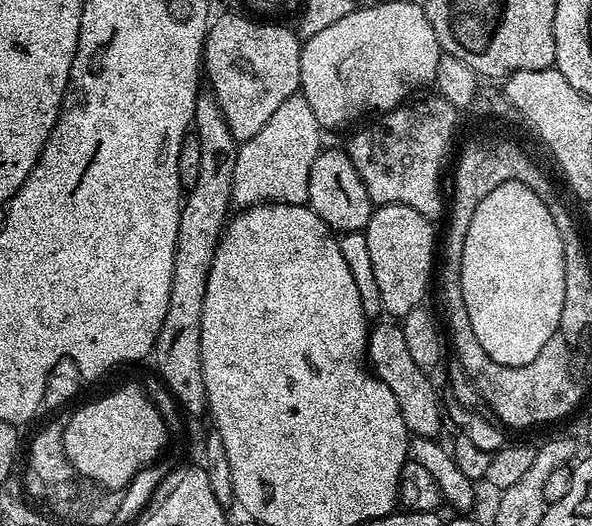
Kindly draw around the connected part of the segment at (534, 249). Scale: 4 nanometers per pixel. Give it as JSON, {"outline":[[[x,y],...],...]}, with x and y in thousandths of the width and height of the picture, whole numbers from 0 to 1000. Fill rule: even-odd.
{"outline":[[[855,346],[841,352],[831,365],[807,388],[801,401],[799,416],[794,418],[791,439],[787,441],[787,464],[780,471],[779,502],[779,551],[780,570],[794,601],[796,622],[807,639],[807,648],[814,662],[821,665],[821,675],[831,684],[841,686],[855,696],[875,696],[894,692],[902,684],[909,669],[929,648],[941,641],[944,624],[943,606],[948,603],[949,580],[946,578],[946,557],[956,549],[956,525],[953,523],[953,481],[949,479],[949,449],[943,441],[943,426],[929,411],[929,397],[909,376],[909,373],[889,350],[878,346]]]}

